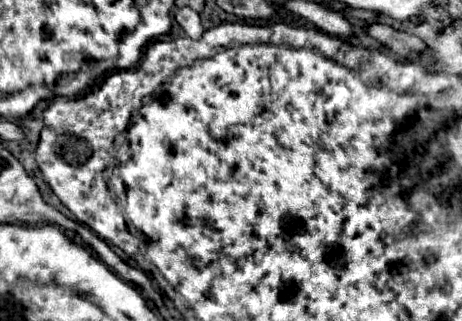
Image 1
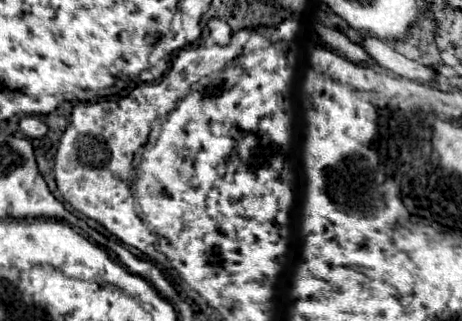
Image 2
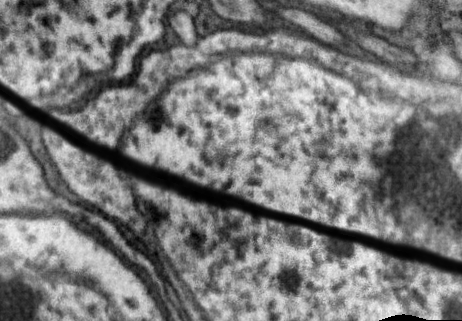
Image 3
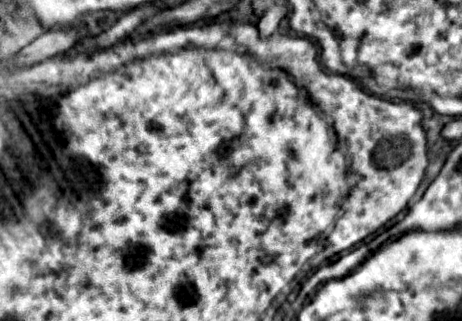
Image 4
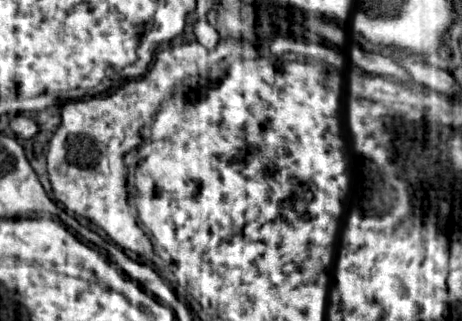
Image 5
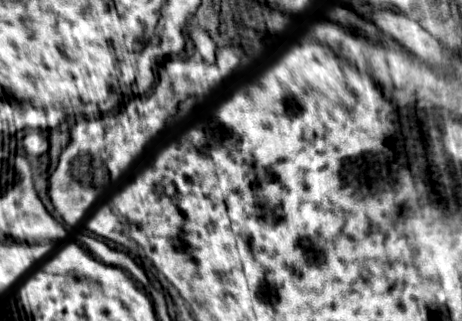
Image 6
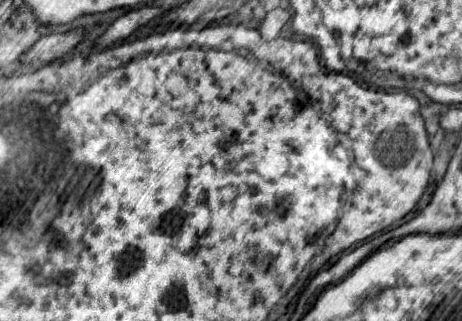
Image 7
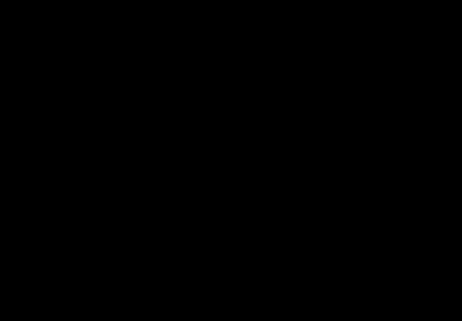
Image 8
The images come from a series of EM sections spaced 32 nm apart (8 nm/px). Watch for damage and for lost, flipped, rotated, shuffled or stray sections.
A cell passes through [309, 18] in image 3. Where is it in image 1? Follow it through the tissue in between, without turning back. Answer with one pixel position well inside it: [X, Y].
[335, 25]

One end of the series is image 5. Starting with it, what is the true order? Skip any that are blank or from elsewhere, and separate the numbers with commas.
5, 2, 6, 4, 7, 1, 3

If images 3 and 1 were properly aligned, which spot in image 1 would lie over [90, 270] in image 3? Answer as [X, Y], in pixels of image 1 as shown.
[83, 284]

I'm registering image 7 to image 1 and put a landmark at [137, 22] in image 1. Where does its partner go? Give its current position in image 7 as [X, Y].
[325, 22]

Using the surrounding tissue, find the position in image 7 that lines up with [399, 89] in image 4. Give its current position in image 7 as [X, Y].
[392, 80]

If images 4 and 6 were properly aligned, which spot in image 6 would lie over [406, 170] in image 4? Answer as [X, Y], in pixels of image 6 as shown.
[69, 186]

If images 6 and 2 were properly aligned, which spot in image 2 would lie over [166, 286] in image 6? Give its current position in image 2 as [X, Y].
[192, 297]

